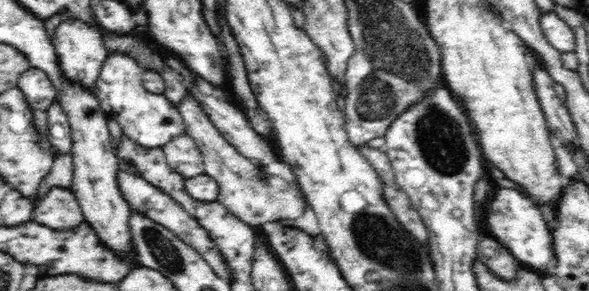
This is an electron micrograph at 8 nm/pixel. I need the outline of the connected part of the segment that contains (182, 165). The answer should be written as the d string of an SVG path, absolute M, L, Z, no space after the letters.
M183 134L171 139L163 147L167 163L186 179L204 174L204 159L195 140Z

